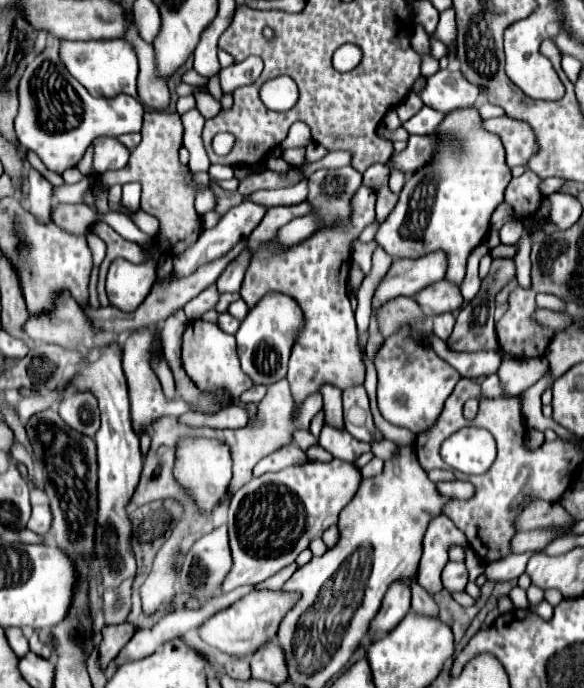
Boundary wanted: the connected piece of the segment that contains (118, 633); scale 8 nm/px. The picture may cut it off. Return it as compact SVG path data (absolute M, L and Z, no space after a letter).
M127 622L102 628L102 638L98 645L98 650L100 656L99 664L103 672L105 672L108 664L116 657L136 631L136 625Z

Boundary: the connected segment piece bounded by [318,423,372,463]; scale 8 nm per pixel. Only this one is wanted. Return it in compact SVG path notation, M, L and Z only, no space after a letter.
M324 423L324 427L322 427L318 443L334 457L344 459L348 463L354 463L362 453L372 451L372 447L368 443L354 439L346 429L338 429L338 427L332 427L328 423Z

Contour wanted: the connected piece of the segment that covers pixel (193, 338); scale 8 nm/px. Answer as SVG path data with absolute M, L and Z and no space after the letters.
M206 321L188 323L182 337L182 365L188 377L196 383L196 387L200 387L200 391L224 389L234 399L238 399L246 389L254 385L252 379L248 379L248 375L244 375L244 371L240 369L234 335L224 333L216 323L206 323Z

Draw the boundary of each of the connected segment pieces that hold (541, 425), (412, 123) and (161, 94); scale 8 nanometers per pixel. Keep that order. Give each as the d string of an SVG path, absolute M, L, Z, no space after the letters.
M550 371L530 389L524 391L524 419L528 427L534 429L548 429L548 419L542 415L542 403L540 403L540 395L552 385L550 381Z
M424 105L412 119L408 119L404 123L404 129L408 133L416 133L416 135L430 135L430 133L434 133L438 129L442 119L444 119L444 113Z
M136 35L136 39L128 39L134 43L140 63L140 75L138 75L138 97L144 105L152 109L166 109L170 101L170 91L166 87L166 81L156 71L156 55L154 47Z

